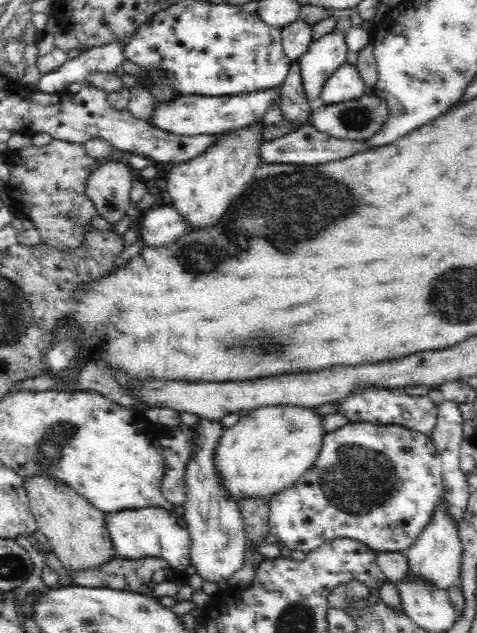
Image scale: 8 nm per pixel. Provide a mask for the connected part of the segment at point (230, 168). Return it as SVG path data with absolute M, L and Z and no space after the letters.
M257 120L247 127L215 135L215 142L203 152L203 155L172 166L168 177L163 180L164 185L173 198L173 206L183 220L187 221L189 230L213 227L237 196L241 195L243 188L261 164L259 148L265 142L262 139L262 130L265 126L262 120Z

